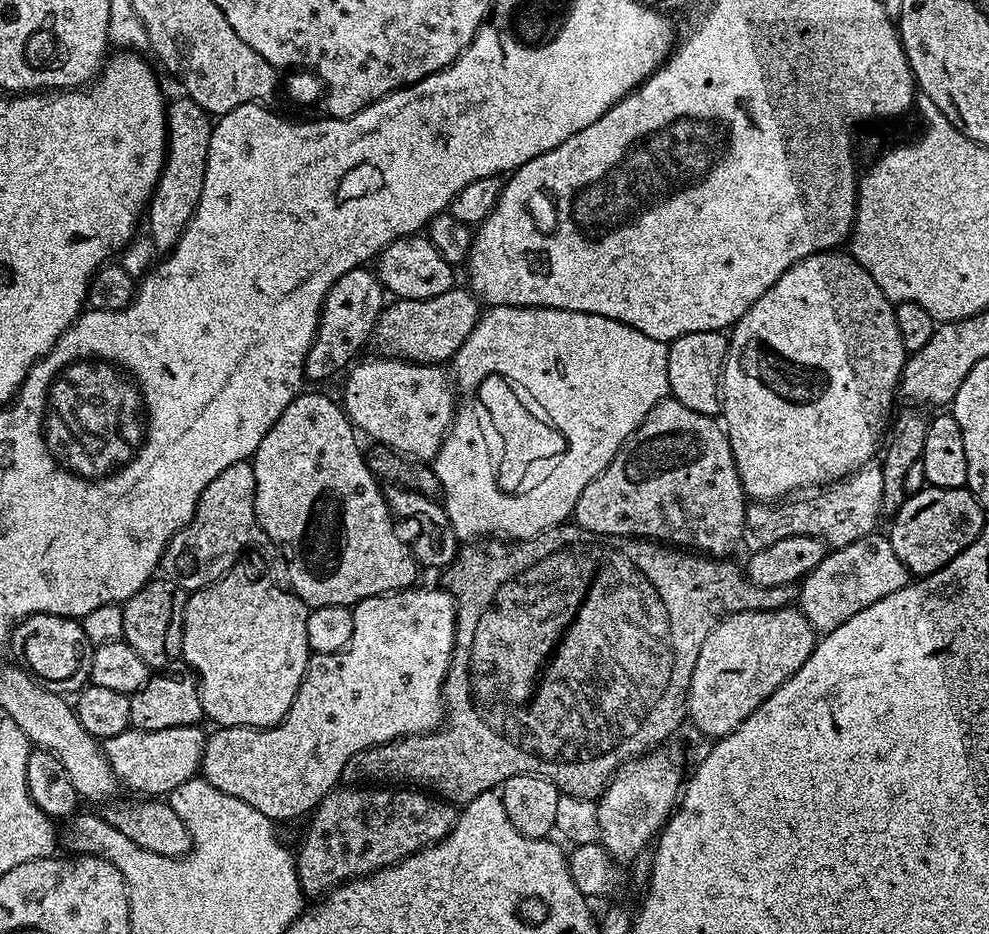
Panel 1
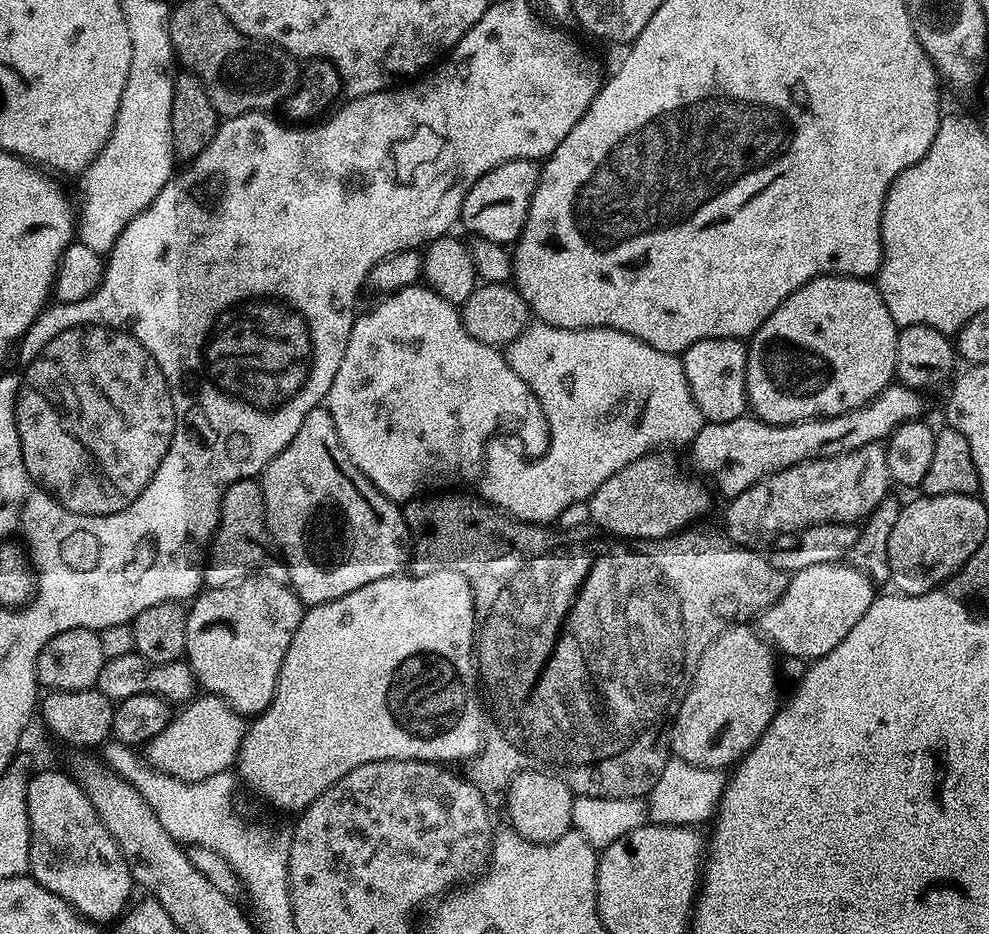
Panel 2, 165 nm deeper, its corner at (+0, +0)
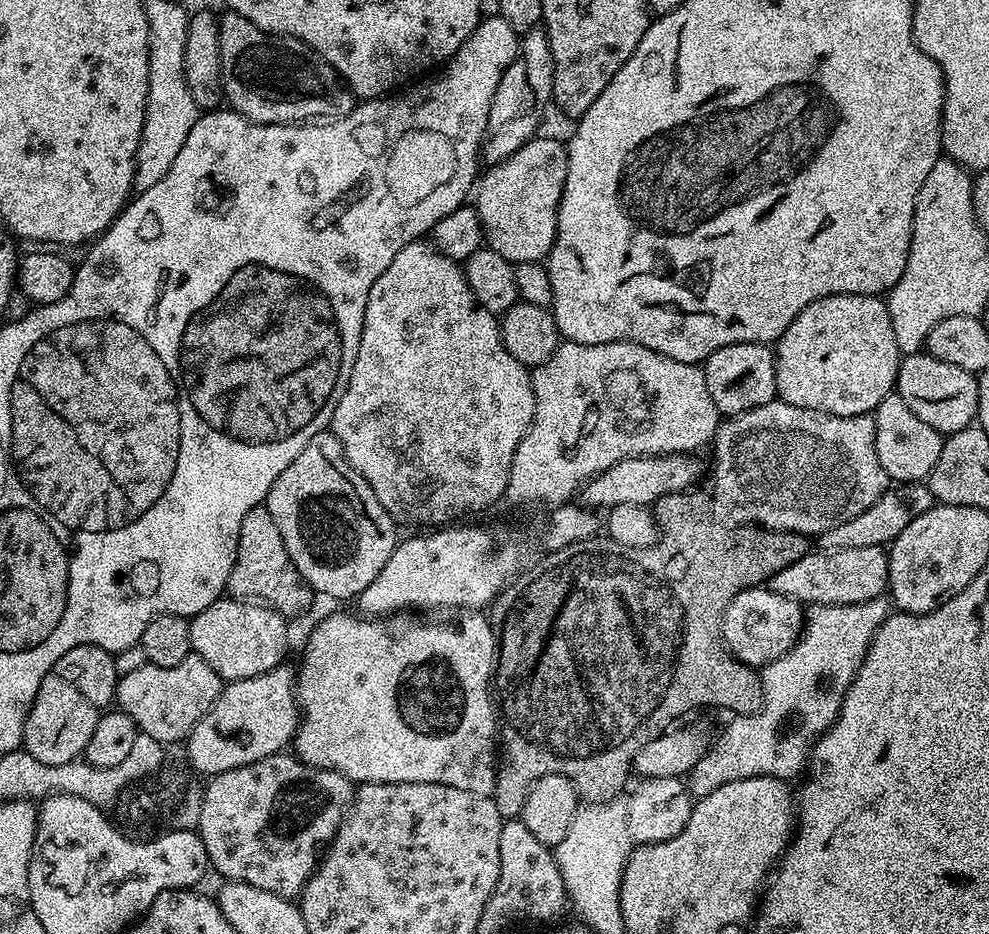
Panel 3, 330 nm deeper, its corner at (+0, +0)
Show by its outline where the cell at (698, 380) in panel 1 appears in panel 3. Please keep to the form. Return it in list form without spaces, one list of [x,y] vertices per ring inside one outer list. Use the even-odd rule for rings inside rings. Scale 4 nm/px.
[[[731,344],[714,350],[702,362],[706,390],[714,398],[714,406],[721,417],[741,416],[746,410],[762,406],[777,399],[776,358],[773,349],[766,344]]]

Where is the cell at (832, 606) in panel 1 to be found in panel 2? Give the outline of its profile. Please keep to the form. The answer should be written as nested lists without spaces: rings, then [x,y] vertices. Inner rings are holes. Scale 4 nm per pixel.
[[[822,562],[822,566],[806,566],[806,570],[791,573],[786,594],[760,613],[758,631],[777,653],[785,652],[803,662],[817,660],[830,654],[858,626],[858,618],[870,610],[878,595],[872,588],[874,581],[853,564]]]

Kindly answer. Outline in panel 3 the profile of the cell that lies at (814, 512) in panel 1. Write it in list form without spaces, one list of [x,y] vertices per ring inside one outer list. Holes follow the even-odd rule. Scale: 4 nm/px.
[[[777,398],[757,408],[746,410],[741,416],[729,416],[721,419],[714,437],[715,444],[716,461],[710,464],[710,476],[712,472],[710,495],[718,509],[719,519],[729,526],[759,526],[773,528],[779,532],[797,532],[809,538],[816,538],[820,533],[830,530],[830,526],[838,526],[838,522],[850,522],[850,518],[854,518],[854,514],[862,514],[862,510],[874,506],[874,502],[878,502],[878,498],[882,498],[882,494],[890,487],[886,470],[882,470],[882,462],[878,462],[876,422],[871,415],[831,416],[828,412],[815,412],[806,410],[802,406],[790,406],[790,402]]]

